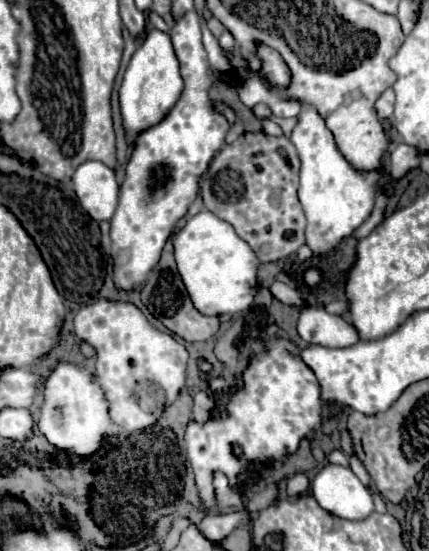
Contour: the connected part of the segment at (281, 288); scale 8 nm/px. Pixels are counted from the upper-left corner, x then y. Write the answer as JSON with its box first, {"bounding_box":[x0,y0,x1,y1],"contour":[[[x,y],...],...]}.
{"bounding_box":[270,281,304,307],"contour":[[[274,281],[272,287],[270,287],[270,291],[272,291],[272,295],[274,295],[276,299],[280,299],[282,303],[292,303],[292,305],[296,305],[296,307],[302,307],[302,305],[304,305],[304,299],[302,299],[300,291],[294,289],[294,287],[288,285],[288,283]]]}

